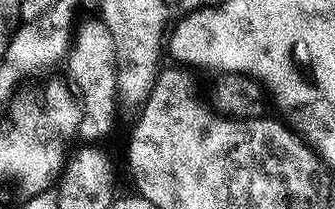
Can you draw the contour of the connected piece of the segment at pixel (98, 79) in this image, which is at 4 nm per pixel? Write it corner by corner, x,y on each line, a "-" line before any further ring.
103,25
79,27
72,43
71,51
66,59
68,74
76,85
75,97
81,108
79,137
104,138
116,126
116,98
118,102
118,87
116,84
116,67
118,59
114,40
110,31

